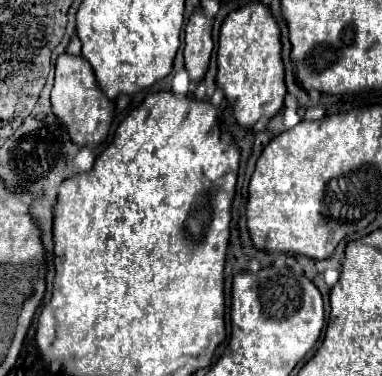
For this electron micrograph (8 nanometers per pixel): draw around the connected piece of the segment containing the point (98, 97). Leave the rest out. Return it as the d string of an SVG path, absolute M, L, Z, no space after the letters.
M60 54L56 60L56 80L52 88L52 112L66 126L72 142L78 146L98 146L106 140L112 118L114 118L114 100L110 100L98 86L90 62L82 56Z

